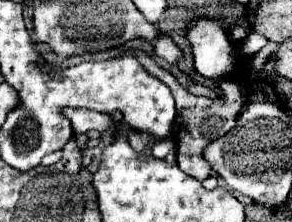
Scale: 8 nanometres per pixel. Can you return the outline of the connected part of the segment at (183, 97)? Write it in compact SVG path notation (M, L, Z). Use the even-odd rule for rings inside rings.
M134 50L134 54L140 58L142 66L158 76L160 80L164 80L164 84L168 84L168 88L172 90L174 98L176 98L176 120L174 120L174 128L172 128L172 134L176 138L176 152L178 152L178 166L184 174L196 178L196 180L204 180L202 186L206 186L206 190L214 190L218 186L218 180L216 178L208 178L208 162L204 162L204 158L200 158L200 150L204 150L204 146L208 146L208 142L224 136L238 120L240 112L244 110L244 98L242 98L242 90L236 82L232 80L222 80L222 96L216 98L216 100L210 100L210 98L200 98L200 96L194 96L190 94L186 88L182 88L176 78L160 68L146 52L142 50Z

